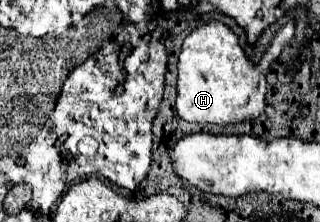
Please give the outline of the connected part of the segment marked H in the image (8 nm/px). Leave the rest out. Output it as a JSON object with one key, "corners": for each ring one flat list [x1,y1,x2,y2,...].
{"corners":[[208,22,198,26,190,36,184,38,180,62,178,62,178,98,176,112,186,122,198,124,238,124,254,120,264,112,266,96,266,74,270,62,278,58,282,46,294,36,294,22,288,22,270,44,260,64,252,64,238,44,238,36,222,22]]}

